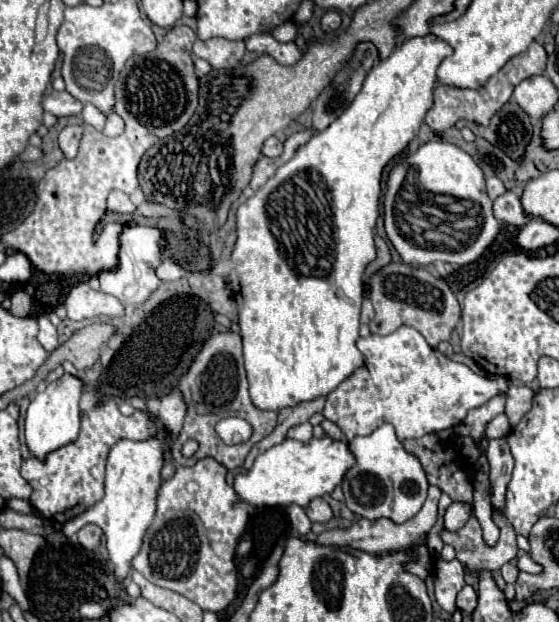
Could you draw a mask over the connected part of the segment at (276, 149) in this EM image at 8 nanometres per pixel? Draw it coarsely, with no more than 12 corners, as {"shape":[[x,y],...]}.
{"shape":[[269,137],[263,143],[265,157],[279,157],[283,143],[277,137]]}

